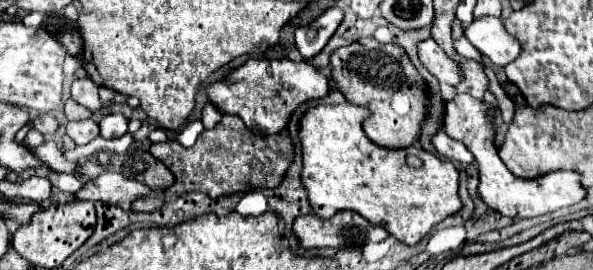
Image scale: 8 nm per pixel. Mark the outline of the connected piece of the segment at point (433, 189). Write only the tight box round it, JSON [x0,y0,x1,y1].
[299,102,461,244]

